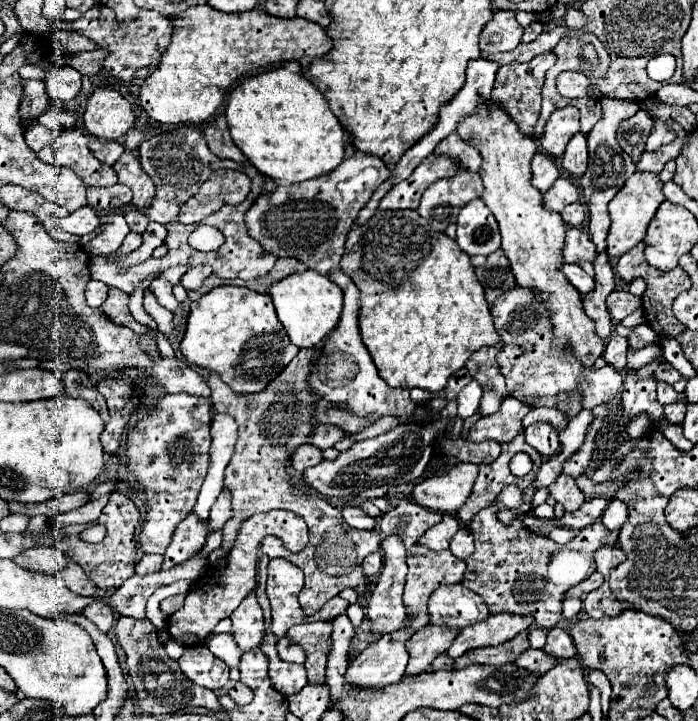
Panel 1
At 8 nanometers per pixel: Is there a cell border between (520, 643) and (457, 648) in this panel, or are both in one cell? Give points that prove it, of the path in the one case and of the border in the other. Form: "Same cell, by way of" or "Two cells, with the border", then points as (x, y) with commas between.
Two cells, with the border (455, 659), (460, 658), (465, 652), (475, 648), (499, 646), (499, 644), (504, 644), (507, 640), (515, 638), (519, 632), (530, 629)

